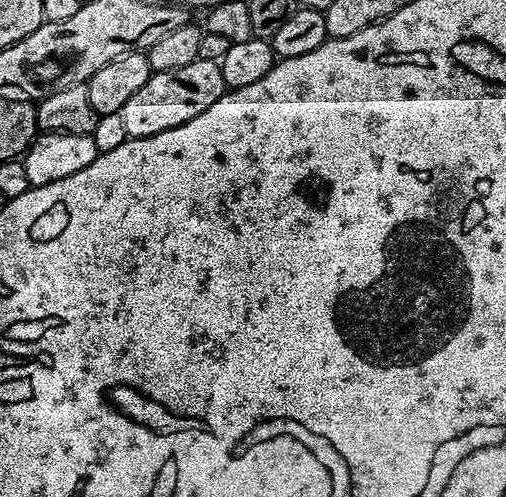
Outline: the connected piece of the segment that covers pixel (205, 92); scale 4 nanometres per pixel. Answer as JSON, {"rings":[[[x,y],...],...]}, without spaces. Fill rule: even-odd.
{"rings":[[[198,59],[194,63],[186,63],[186,67],[178,67],[178,71],[153,73],[137,93],[126,99],[119,113],[129,137],[153,137],[194,119],[194,115],[202,115],[210,103],[218,103],[225,91],[219,64]]]}

